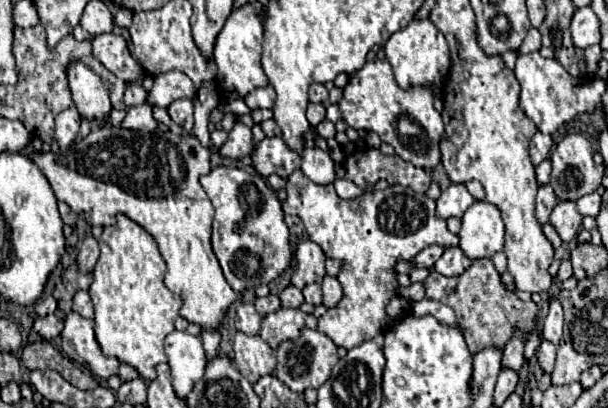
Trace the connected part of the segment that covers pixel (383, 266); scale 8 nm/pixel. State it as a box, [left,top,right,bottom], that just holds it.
[283,170,457,350]

